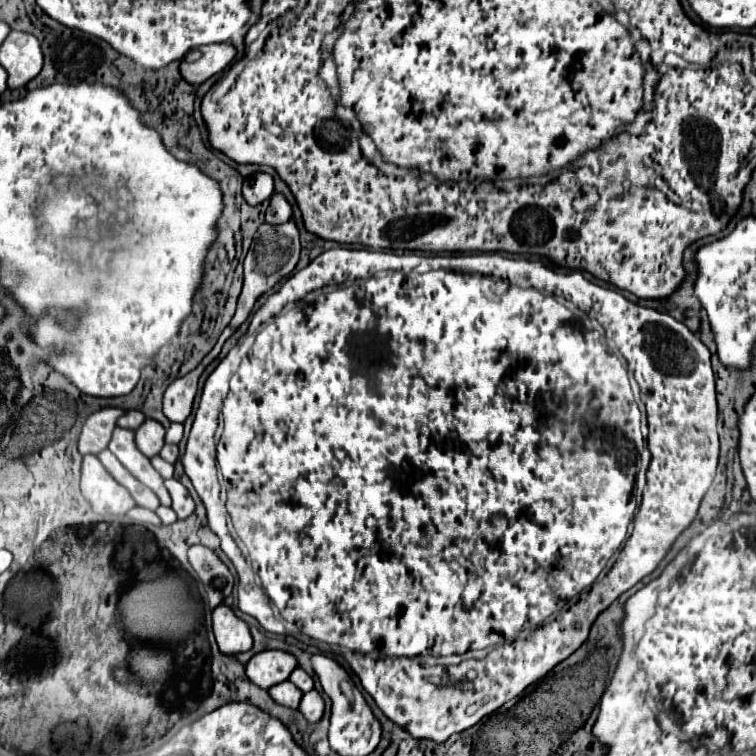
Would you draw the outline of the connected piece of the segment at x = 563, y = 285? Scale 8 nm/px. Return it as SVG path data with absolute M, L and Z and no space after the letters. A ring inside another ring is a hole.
M331 248L331 250L325 250L325 252L323 252L323 254L319 254L319 256L317 256L317 258L315 258L315 260L313 260L313 262L311 262L311 264L309 264L309 266L305 266L305 268L303 268L303 270L299 270L299 272L295 272L295 274L293 274L293 276L291 276L291 278L289 278L289 280L287 280L287 282L283 282L283 283L282 283L282 286L281 286L281 288L279 288L279 291L278 291L278 292L275 292L275 293L274 293L274 294L272 294L272 295L270 295L270 296L269 296L269 297L268 297L268 300L267 300L267 302L266 302L266 303L265 303L265 304L263 304L263 305L262 305L262 306L261 306L261 307L260 307L260 308L259 308L259 309L258 309L258 310L257 310L257 311L256 311L256 312L255 312L255 313L254 313L254 314L253 314L253 316L252 316L252 321L251 321L251 323L250 323L250 325L249 325L249 328L248 328L248 331L247 331L247 332L246 332L246 334L245 334L245 335L244 335L244 336L242 336L242 337L241 337L241 338L240 338L240 339L239 339L239 341L238 341L238 342L237 342L237 344L236 344L236 345L235 345L235 347L233 347L233 348L232 348L232 349L231 349L231 350L230 350L230 351L229 351L229 353L228 353L228 354L227 354L227 355L226 355L226 356L225 356L225 357L224 357L224 358L223 358L223 359L222 359L222 360L221 360L221 362L220 362L220 363L219 363L219 365L218 365L218 366L217 366L217 367L216 367L216 369L215 369L215 370L214 370L214 371L213 371L213 372L212 372L212 373L211 373L211 375L210 375L210 376L209 376L209 377L208 377L208 378L207 378L207 380L206 380L206 382L205 382L205 385L204 385L204 388L203 388L203 391L202 391L202 395L201 395L201 400L200 400L200 403L199 403L199 407L198 407L198 409L197 409L197 411L196 411L196 414L195 414L195 419L194 419L194 422L193 422L193 424L192 424L192 426L191 426L191 430L190 430L190 432L189 432L189 437L188 437L188 440L187 440L187 444L186 444L186 448L185 448L185 454L183 454L183 456L181 456L181 463L182 463L182 465L183 465L183 468L184 468L184 472L185 472L185 474L186 474L186 475L187 475L187 476L188 476L188 477L189 477L189 478L190 478L190 480L191 480L191 482L192 482L192 484L193 484L193 486L195 486L195 490L197 490L197 494L199 494L199 498L201 498L201 500L203 500L203 504L205 504L205 508L207 508L207 520L209 520L209 528L211 528L211 530L213 530L213 532L215 532L215 534L217 534L217 536L219 536L219 538L221 538L221 550L223 550L223 552L225 552L225 554L227 554L227 556L229 556L229 560L231 560L231 562L233 562L233 566L235 566L235 570L237 570L237 576L238 576L238 579L239 579L239 583L238 583L238 586L237 586L237 592L239 592L239 610L241 610L241 612L245 612L245 614L249 614L249 616L253 616L253 618L257 618L257 622L259 622L259 624L260 624L260 625L261 625L261 626L263 626L263 628L264 628L264 629L265 629L265 630L266 630L266 631L267 631L267 632L275 632L275 634L280 634L280 635L291 635L291 636L293 636L293 637L295 637L295 638L296 638L296 639L298 639L298 640L299 640L299 641L301 641L301 642L303 642L303 643L306 643L306 644L309 644L309 645L310 645L310 644L311 644L311 645L315 645L315 646L319 646L319 645L320 645L320 644L322 644L322 643L325 643L325 644L327 644L327 650L328 650L328 649L330 649L330 651L331 651L331 652L332 652L332 653L334 653L334 654L337 654L337 655L343 655L343 654L345 654L345 658L347 658L347 662L349 662L349 666L351 666L351 670L353 670L353 672L355 672L355 674L357 674L357 676L359 676L359 680L361 680L361 686L363 686L363 688L365 688L365 690L367 690L367 692L369 692L369 694L371 694L371 696L373 696L373 700L375 700L375 704L377 704L377 706L379 706L379 708L381 708L381 710L383 710L383 714L385 714L385 716L387 716L387 718L389 718L389 720L393 720L393 722L395 722L395 724L399 724L399 726L401 726L401 728L405 728L405 730L407 730L407 732L409 732L409 734L411 734L411 736L413 736L413 738L417 738L417 740L435 740L435 742L445 742L445 740L449 740L449 738L451 738L451 736L453 736L453 734L459 734L459 732L463 732L463 730L467 730L467 728L471 728L471 726L475 726L475 724L477 724L477 722L479 722L479 720L481 720L481 718L483 718L483 716L487 716L487 714L493 714L493 712L495 712L495 710L497 710L497 708L501 708L501 706L503 706L503 704L505 704L505 702L509 702L509 700L513 700L513 698L517 698L517 696L519 696L519 694L521 694L521 692L523 692L523 690L525 690L525 688L527 688L527 686L531 686L531 684L533 684L533 682L537 682L537 680L541 680L541 678L543 678L543 676L545 676L545 674L547 674L547 672L549 672L549 670L553 670L553 668L555 668L555 666L557 666L557 664L559 664L559 662L561 662L561 660L563 660L563 658L567 658L567 656L571 656L571 654L573 654L573 652L575 652L575 650L577 650L577 648L579 648L579 646L581 646L581 644L583 644L583 642L585 642L585 640L587 640L587 636L589 636L589 628L583 628L583 624L587 624L587 616L591 616L591 620L595 620L595 618L597 618L597 616L599 616L599 614L601 614L601 612L603 612L603 610L605 610L605 608L609 608L609 604L611 604L611 602L613 602L613 600L617 600L617 598L619 598L619 596L621 596L621 594L623 594L623 592L627 592L627 590L629 590L629 588L633 588L633 586L635 586L635 584L637 584L637 582L639 582L639 580L641 580L641 578L645 578L645 576L649 576L649 574L651 574L651 572L653 572L653 570L655 570L655 568L657 568L657 566L659 566L659 562L661 562L661 560L663 560L663 556L665 556L665 554L667 554L667 550L669 550L669 548L671 548L671 544L673 544L673 542L675 542L675 538L677 538L677 536L679 536L679 534L681 534L681 532L683 532L683 530L685 530L685 528L687 528L687 526L689 526L689 524L691 524L691 522L693 522L693 518L695 518L695 514L697 514L697 508L699 508L699 502L701 502L701 498L703 498L703 496L705 496L705 492L707 492L707 488L709 488L709 486L711 486L711 482L713 482L713 478L715 478L715 470L717 470L717 458L719 458L719 436L717 436L717 400L715 400L715 378L713 378L713 370L711 370L711 354L709 354L709 350L707 350L707 346L705 346L705 344L703 344L703 342L701 342L701 340L699 340L699 338L697 338L697 336L695 336L695 334L693 334L693 332L691 332L691 330L689 330L689 328L687 328L687 326L685 326L685 324L681 324L681 322L677 322L677 320L675 320L675 318L673 318L673 316L669 316L669 314L663 314L663 312L657 312L657 310L653 310L653 308L647 308L647 306L641 306L641 304L635 304L635 302L629 302L629 300L627 300L627 298L623 298L623 294L621 294L621 292L617 292L617 290L613 290L613 288L607 288L607 286L601 286L601 284L595 284L595 282L591 282L591 280L587 280L587 278L585 278L585 276L583 276L583 274L581 274L581 272L579 272L579 270L575 270L575 272L557 272L557 270L553 270L553 268L551 268L551 266L547 266L547 264L545 264L545 262L543 262L543 260L539 260L539 258L525 258L525 257L517 257L517 256L516 256L516 257L514 257L514 256L513 256L513 257L512 257L512 258L510 258L510 257L507 257L507 256L504 256L504 255L503 255L503 254L502 254L502 253L499 253L499 252L496 252L496 253L480 253L480 254L478 254L478 253L476 253L476 254L471 254L471 255L470 255L470 254L468 254L468 255L466 255L466 254L460 254L460 256L459 256L459 255L434 255L434 256L424 256L424 255L422 255L422 254L419 254L419 253L415 253L415 252L406 252L406 253L404 253L404 254L399 254L399 256L397 256L397 254L393 254L393 252L375 252L375 250L367 250L367 248L359 248L359 250L351 250L351 248ZM265 320L270 320L270 322L269 322L269 324L267 324L267 326L265 326L265 328L263 328L263 330L261 330L261 332L259 332L259 330L260 330L260 328L261 328L261 325L262 325L262 324L264 324L264 322L265 322ZM555 382L557 382L557 384L561 384L561 386L565 386L565 384L567 384L567 396L571 396L571 400L567 400L567 396L563 396L563 392L559 392L559 388L555 388ZM221 412L223 412L223 434L221 434L221 438L219 438L219 444L217 444L217 454L216 454L216 442L215 442L215 430L217 430L217 427L218 427L218 421L219 421L219 415L220 415L220 413L221 413ZM643 420L644 420L644 421L647 421L647 422L649 422L649 429L648 429L648 430L641 430L641 425L642 425L642 424L641 424L641 422L642 422L642 421L643 421ZM645 442L646 442L646 446L649 446L649 450L651 450L651 464L649 464L649 470L647 470L647 486L645 486L645 490L643 490L643 502L641 502L641 508L639 508L639 512L637 512L637 516L635 516L635 520L633 520L633 512L635 512L635 506L633 506L633 504L631 504L631 494L633 494L633 484L635 484L635 476L637 476L637 462L639 462L639 456L641 456L641 452L643 452L643 448L645 448ZM631 520L633 520L633 534L631 534L631 538L629 538L629 540L627 540L627 542L625 542L625 546L623 546L623 550L621 550L621 554L619 554L619 558L617 558L617 562L615 562L615 564L613 564L613 568L611 568L611 570L609 570L609 574L607 574L607 576L605 576L605 578L603 578L603 580L601 580L601 582L595 582L595 580L597 580L597 576L599 576L599 574L601 574L601 570L603 570L603 568L605 568L605 564L607 564L607 560L609 560L609 558L611 558L611 556L613 556L613 552L615 552L615 550L617 550L617 546L621 546L621 544L623 544L623 540L625 540L625 534L627 534L627 526L629 526L629 522L631 522ZM470 669L474 669L474 670L477 670L477 678L475 678L475 682L473 682L473 684L475 684L475 688L473 688L473 690L469 690L469 692L461 692L461 690L439 690L439 692L431 692L431 680L429 680L429 678L425 678L425 676L423 676L423 672L468 672L468 671L469 671L469 670L470 670Z

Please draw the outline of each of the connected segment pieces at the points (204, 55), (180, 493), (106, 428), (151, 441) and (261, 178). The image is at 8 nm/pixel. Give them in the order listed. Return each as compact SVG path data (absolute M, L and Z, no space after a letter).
M229 42L203 46L203 48L199 48L199 52L201 54L197 60L183 60L181 62L181 74L191 84L201 84L207 78L219 74L227 64L231 64L231 60L237 54L235 46Z
M169 478L169 480L165 480L165 488L169 490L169 494L171 494L171 498L173 498L173 510L175 510L175 514L183 520L183 518L187 518L193 510L195 510L195 502L193 502L193 498L189 496L189 492L187 492L187 488L179 482L179 480L175 480L175 478Z
M101 408L93 412L83 424L79 436L79 452L85 456L85 454L99 454L101 450L105 450L111 440L115 422L121 414L123 414L121 408Z
M147 418L147 420L135 430L135 444L137 444L137 448L139 448L147 458L153 458L155 454L159 454L161 446L165 444L163 436L165 436L165 428L163 428L159 422Z
M257 172L253 178L247 178L243 182L243 196L251 206L261 204L271 194L273 194L273 176L267 172Z

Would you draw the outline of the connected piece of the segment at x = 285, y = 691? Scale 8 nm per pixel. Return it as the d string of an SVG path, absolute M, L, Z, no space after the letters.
M289 680L271 686L267 692L269 692L269 696L271 696L277 704L283 704L283 706L287 706L287 708L297 708L299 702L301 702L301 696L303 696L303 694L299 692L299 688L293 686Z

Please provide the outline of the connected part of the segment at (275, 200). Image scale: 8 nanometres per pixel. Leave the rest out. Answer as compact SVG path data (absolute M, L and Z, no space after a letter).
M275 192L269 198L265 220L269 224L281 224L281 222L287 222L289 218L291 218L291 204L287 202L287 198L281 192Z

